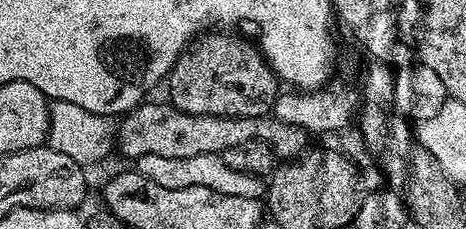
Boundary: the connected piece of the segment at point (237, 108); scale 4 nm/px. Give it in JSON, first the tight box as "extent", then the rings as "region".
{"extent":[167,33,279,118],"region":[[[205,33],[194,38],[167,76],[168,102],[192,115],[231,115],[235,118],[268,116],[279,94],[279,80],[252,42],[233,33]]]}

